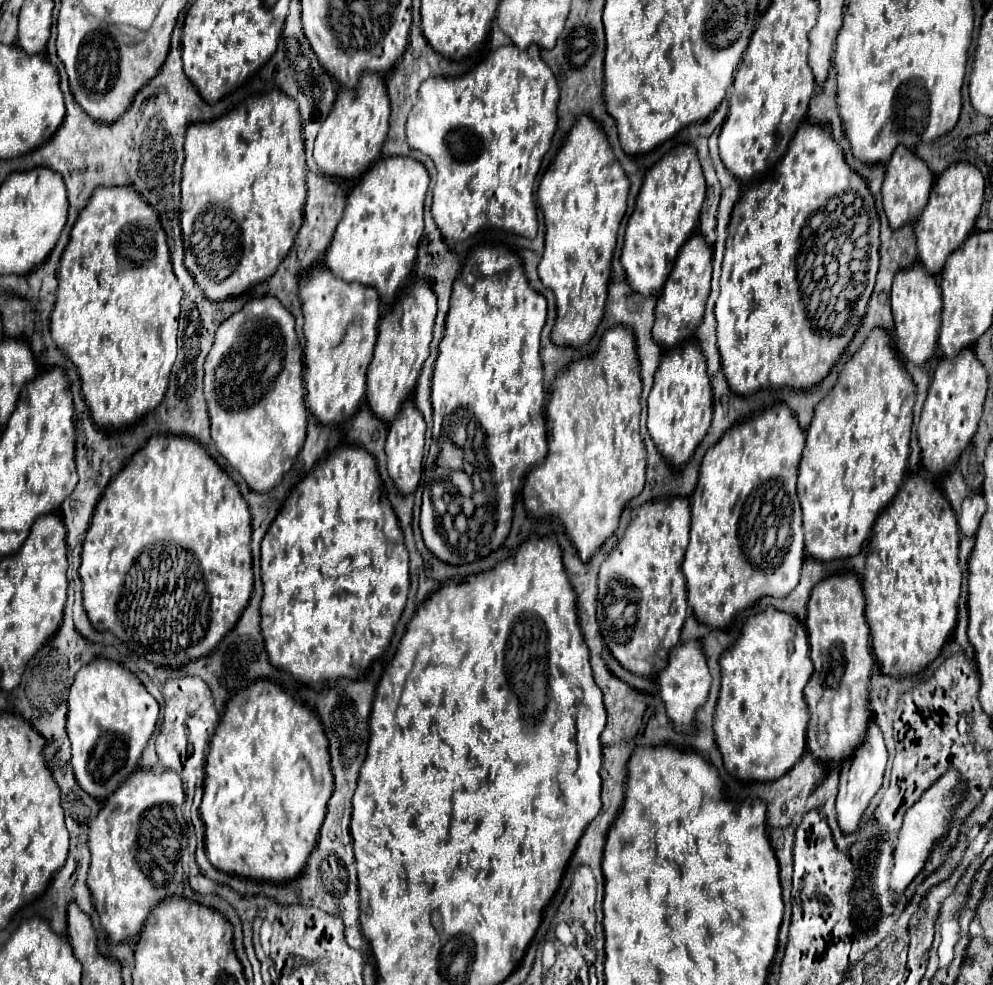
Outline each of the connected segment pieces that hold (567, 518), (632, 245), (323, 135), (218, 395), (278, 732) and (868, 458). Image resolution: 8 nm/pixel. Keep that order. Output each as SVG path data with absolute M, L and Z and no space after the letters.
M615 326L608 330L602 337L598 350L594 352L594 356L588 356L588 358L582 358L566 366L566 370L556 376L554 380L554 386L552 386L552 392L550 392L550 402L546 406L546 430L548 430L548 454L542 462L542 466L538 468L532 468L528 472L528 476L524 478L524 488L522 488L522 496L524 496L524 506L526 510L530 512L530 516L536 516L536 518L542 518L542 516L554 516L558 518L564 528L566 528L566 534L568 538L572 540L572 544L576 546L580 558L590 558L604 542L606 538L610 538L610 534L616 530L618 526L618 518L620 518L620 512L624 508L624 504L638 496L644 488L644 480L646 480L646 446L640 438L640 432L638 432L638 422L640 422L640 392L642 392L642 386L640 386L640 364L638 364L638 356L636 352L636 338L632 333L632 330L626 328L626 326Z
M692 144L676 146L646 172L636 208L626 226L620 256L626 278L634 290L640 290L640 294L660 294L660 286L664 286L664 278L668 278L668 270L672 270L672 262L676 260L676 250L680 250L688 234L694 234L698 226L704 194L706 182Z
M364 72L356 88L342 88L314 142L314 160L318 164L318 170L326 176L346 180L358 178L362 172L366 172L366 168L378 158L386 140L388 116L390 98L382 76Z
M264 296L264 298L254 298L250 300L242 310L234 312L228 320L220 324L216 330L216 340L206 356L204 362L204 396L208 402L208 412L210 412L210 422L212 422L212 440L216 444L216 450L228 460L228 464L240 472L240 476L246 480L246 484L256 490L256 492L266 492L280 484L282 476L292 468L296 454L300 452L304 438L306 438L306 424L308 424L308 410L304 406L304 384L302 384L302 346L298 342L298 336L294 332L294 318L290 312L274 298L274 296Z
M256 680L226 702L222 720L210 740L204 798L200 806L210 864L220 872L252 880L284 882L296 878L316 846L332 790L334 778L328 738L318 716L306 704L296 702L296 698L278 684Z
M874 328L860 350L844 364L836 386L816 406L814 418L806 430L806 446L798 466L798 500L803 514L804 548L812 558L834 560L860 552L862 542L872 532L876 516L892 502L902 484L910 456L914 402L916 386L890 346L888 332Z

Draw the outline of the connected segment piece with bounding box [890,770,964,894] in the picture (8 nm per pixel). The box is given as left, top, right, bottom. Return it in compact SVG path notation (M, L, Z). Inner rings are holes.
M954 770L944 774L904 816L904 824L900 828L896 852L894 852L894 870L892 870L892 880L890 880L890 890L892 894L902 894L908 884L916 878L920 868L924 866L928 854L932 852L934 844L944 836L948 830L948 820L950 820L950 810L964 798L964 784L958 778Z

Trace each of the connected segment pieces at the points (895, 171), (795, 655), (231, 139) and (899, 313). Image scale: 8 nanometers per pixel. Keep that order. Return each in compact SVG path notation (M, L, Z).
M896 146L890 162L886 164L886 176L882 184L882 200L884 200L884 212L888 216L888 222L892 228L904 226L904 222L914 222L922 208L928 202L928 194L934 182L934 174L928 168L928 164L918 158L910 148Z
M766 608L764 612L750 616L744 622L738 640L722 654L720 672L722 686L716 704L714 732L728 774L742 782L780 778L780 774L788 772L802 758L802 754L806 754L808 704L804 700L804 688L814 672L806 628L796 616L774 608Z
M272 90L264 96L253 96L246 99L240 105L226 112L224 116L218 116L216 120L210 122L194 122L186 128L184 134L184 168L182 168L182 204L180 204L180 226L182 226L182 236L184 236L184 264L192 272L194 280L200 284L200 288L206 292L208 298L212 300L224 300L230 296L238 296L250 286L256 286L264 280L268 280L278 264L286 258L288 250L292 248L292 242L296 238L296 232L300 230L302 224L302 208L306 202L306 160L304 160L304 138L300 130L300 112L296 106L294 98L288 98L282 90Z
M914 262L910 268L898 270L892 284L892 314L896 324L896 344L900 354L912 364L926 364L934 356L934 348L940 332L942 316L942 298L940 288L934 278L920 262Z

